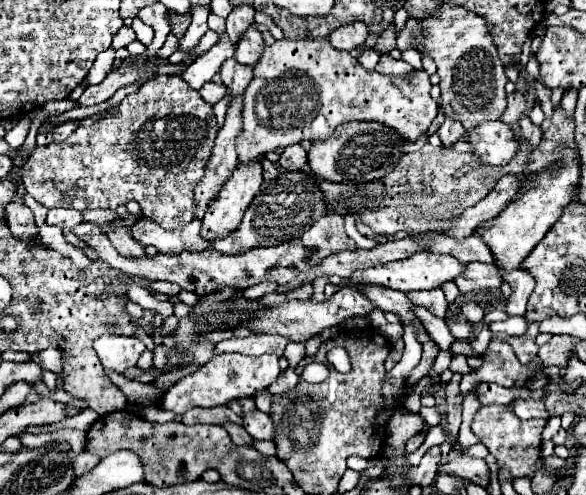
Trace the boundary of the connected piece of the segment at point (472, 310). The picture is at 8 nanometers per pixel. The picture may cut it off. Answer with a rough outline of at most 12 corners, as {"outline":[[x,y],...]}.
{"outline":[[468,301],[460,307],[470,325],[480,325],[484,311],[478,303]]}

